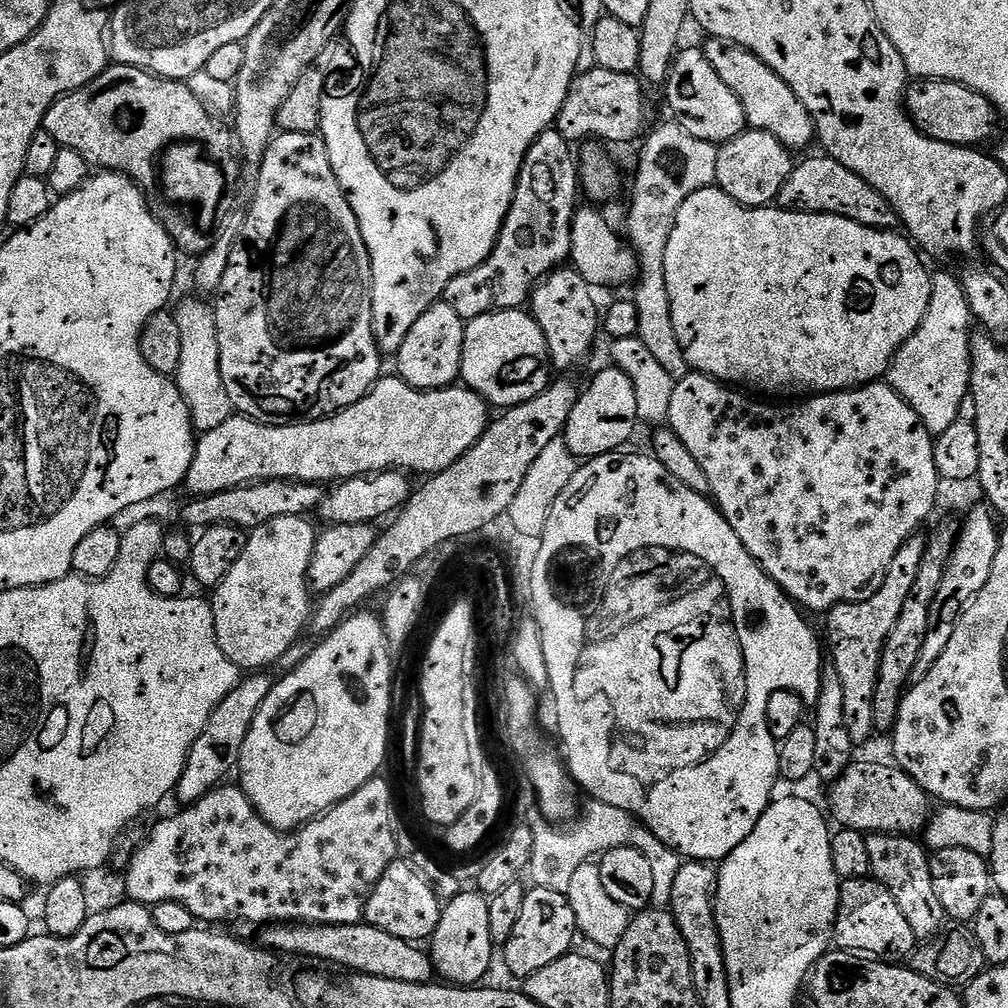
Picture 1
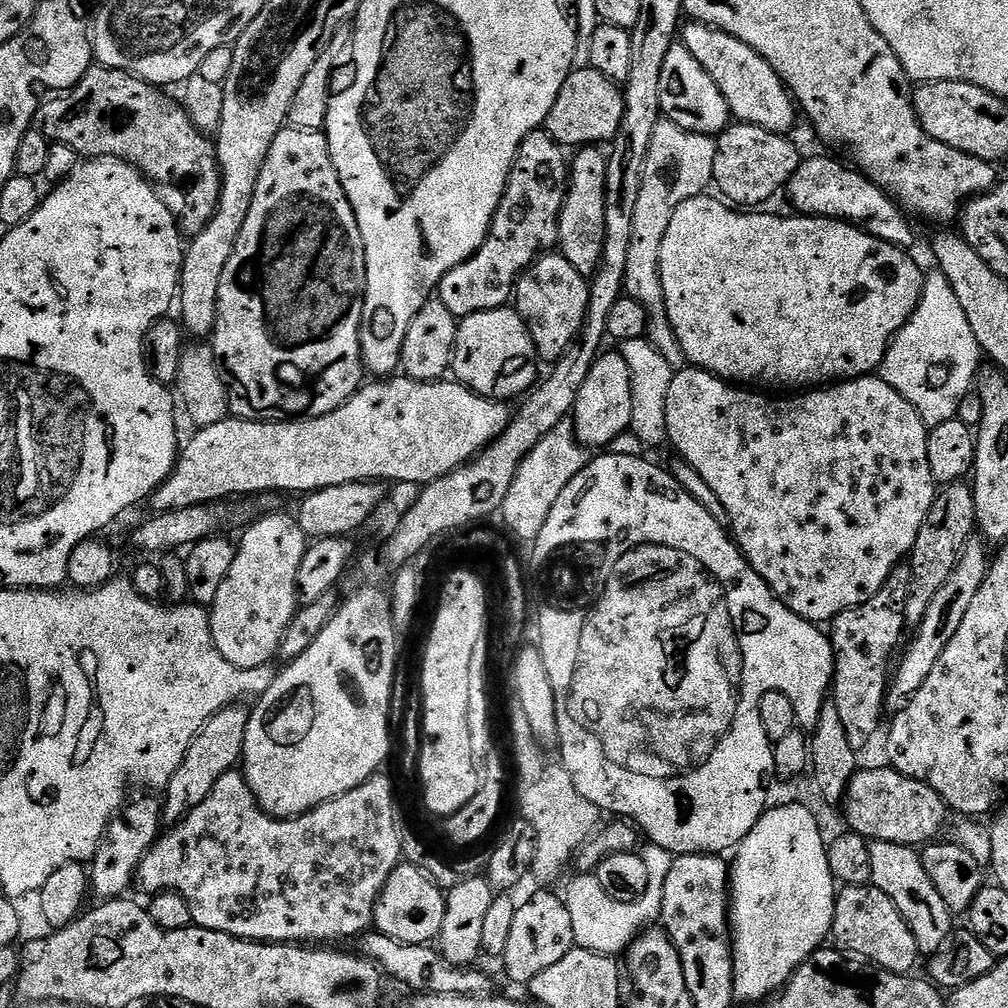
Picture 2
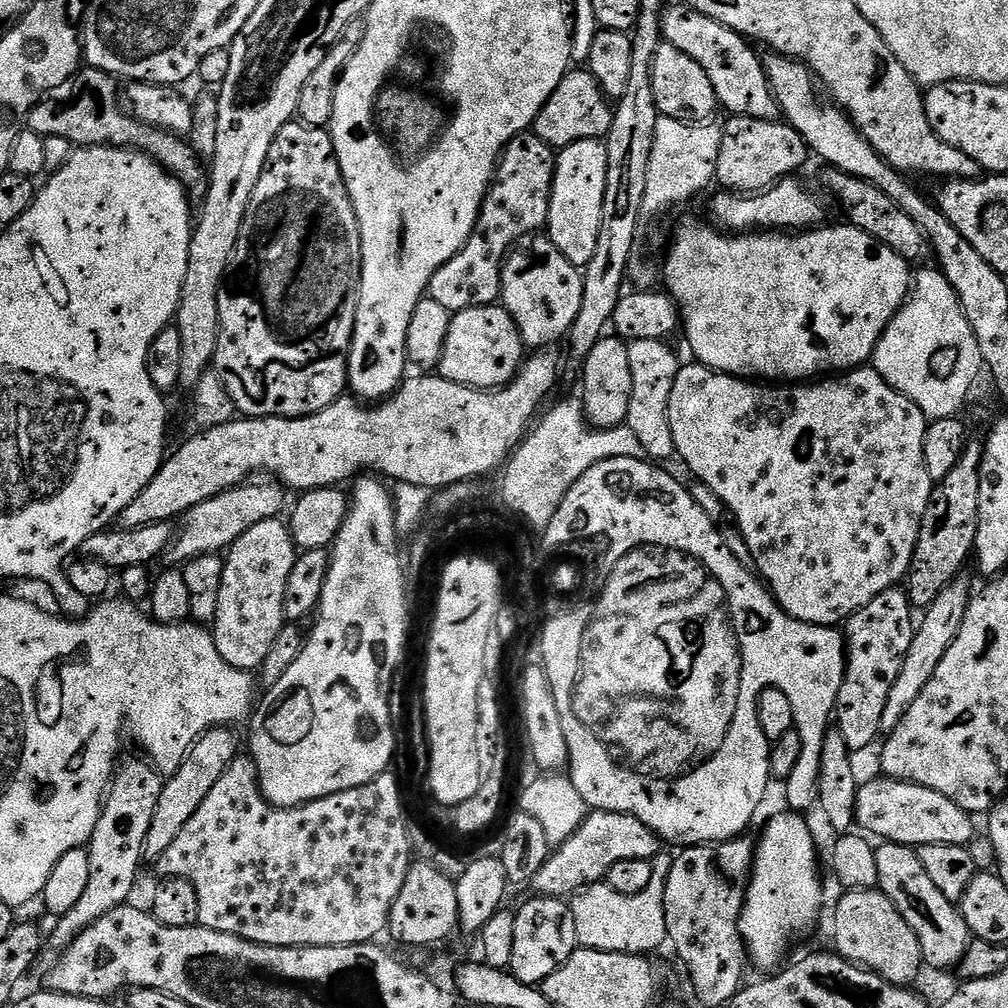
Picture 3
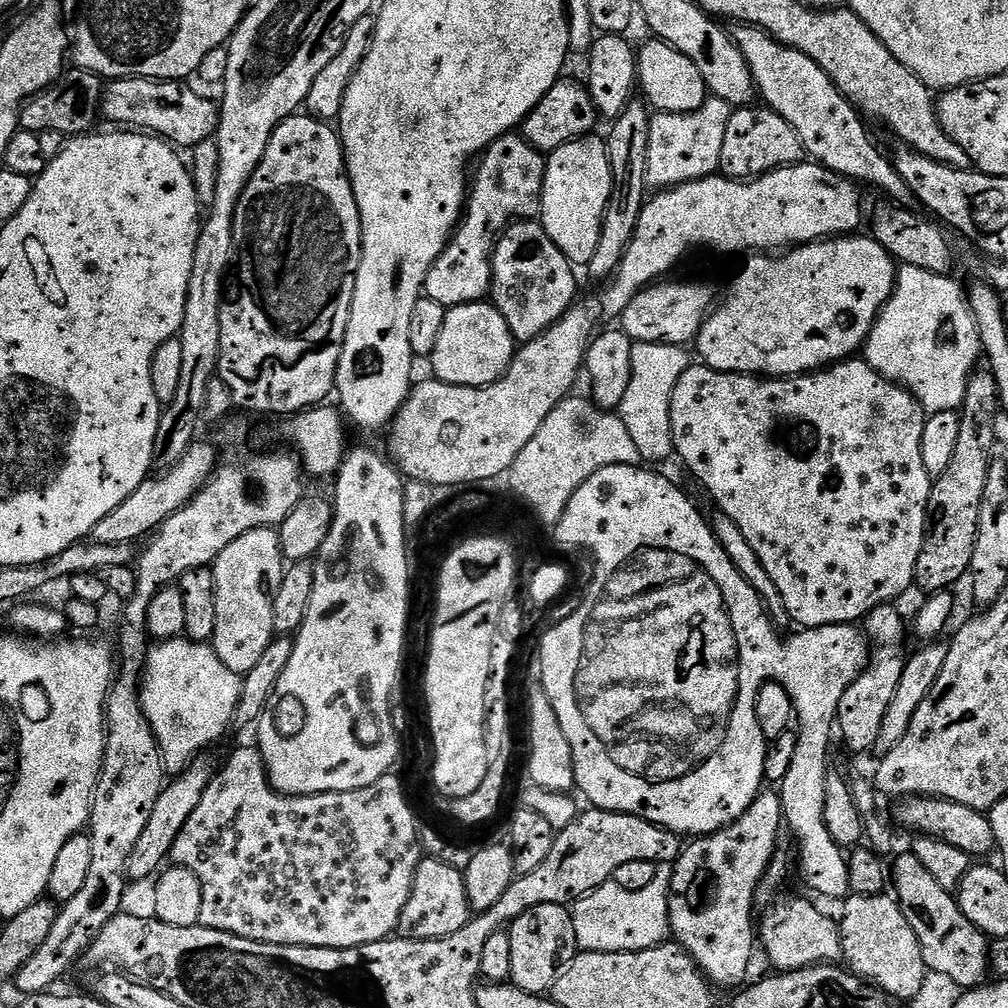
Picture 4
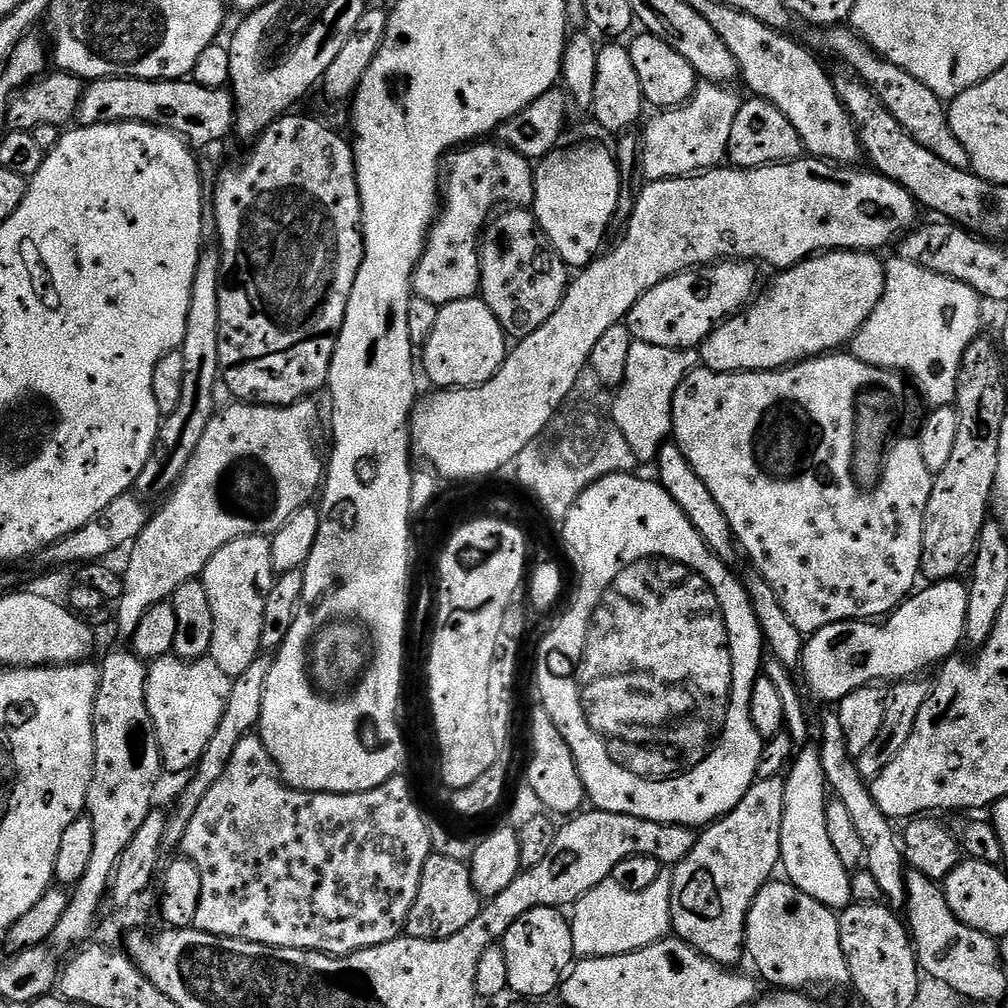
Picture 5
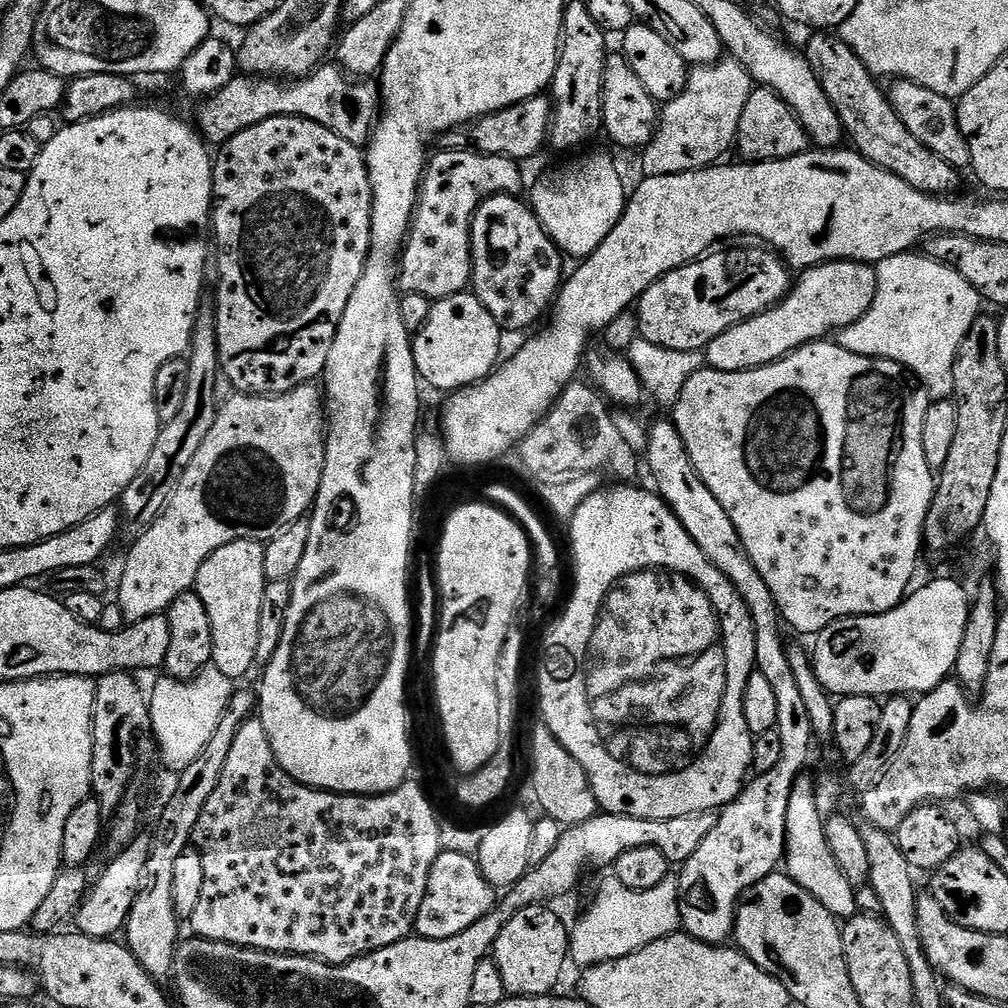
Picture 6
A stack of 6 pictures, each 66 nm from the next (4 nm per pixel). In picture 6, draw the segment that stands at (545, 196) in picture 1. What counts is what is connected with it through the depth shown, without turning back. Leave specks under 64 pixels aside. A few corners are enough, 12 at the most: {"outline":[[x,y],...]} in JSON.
{"outline":[[456,148],[429,159],[398,261],[433,302],[472,282],[472,216],[519,197],[521,165]]}

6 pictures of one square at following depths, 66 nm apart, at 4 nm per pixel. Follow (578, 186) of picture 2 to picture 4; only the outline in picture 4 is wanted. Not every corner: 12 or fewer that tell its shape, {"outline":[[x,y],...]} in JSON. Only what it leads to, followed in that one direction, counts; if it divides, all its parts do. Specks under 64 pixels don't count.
{"outline":[[596,134],[547,153],[539,223],[574,266],[598,250],[612,197]]}

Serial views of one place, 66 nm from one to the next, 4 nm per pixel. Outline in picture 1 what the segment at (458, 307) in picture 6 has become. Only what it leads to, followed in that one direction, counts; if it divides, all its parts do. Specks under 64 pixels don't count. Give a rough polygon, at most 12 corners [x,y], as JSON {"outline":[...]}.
{"outline":[[511,308],[465,323],[460,380],[493,409],[538,398],[546,338]]}

